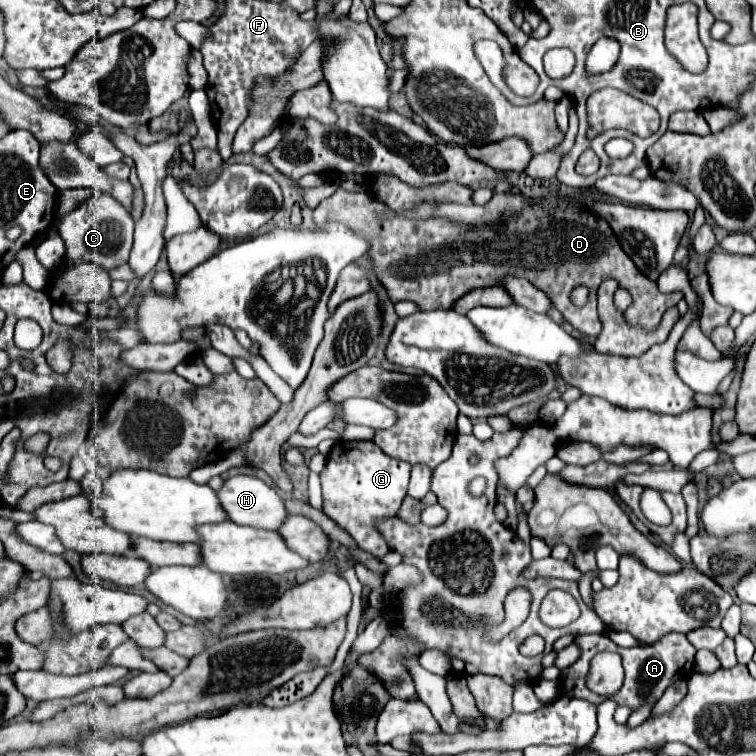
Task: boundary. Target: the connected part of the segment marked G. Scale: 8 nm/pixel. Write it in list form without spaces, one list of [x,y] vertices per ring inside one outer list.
[[[340,441],[332,447],[328,463],[320,473],[324,513],[342,525],[358,543],[358,547],[370,555],[388,553],[388,545],[374,529],[376,519],[392,517],[398,513],[402,499],[408,491],[410,463],[386,455],[372,441]]]

